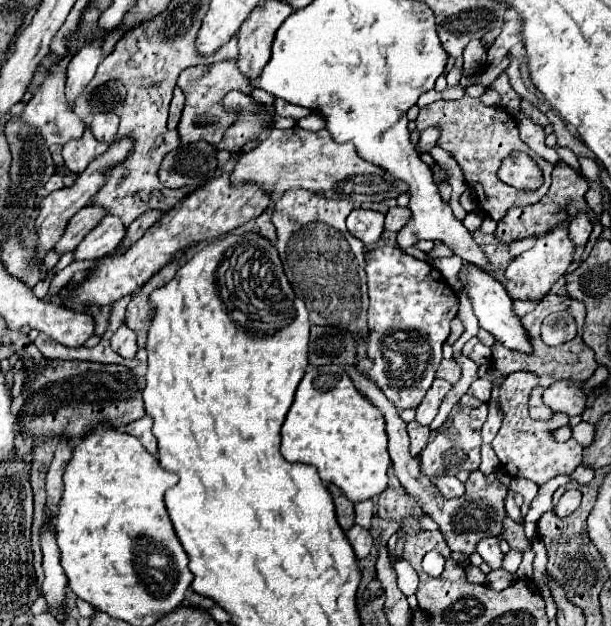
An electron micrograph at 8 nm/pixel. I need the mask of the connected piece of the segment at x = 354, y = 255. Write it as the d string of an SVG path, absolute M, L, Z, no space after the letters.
M291 189L289 193L277 197L271 221L277 229L277 249L285 267L285 275L293 285L295 295L305 301L309 309L309 321L313 325L333 325L351 331L357 347L355 369L369 379L369 369L373 367L373 361L367 355L369 297L367 297L367 277L365 277L365 249L363 249L363 241L353 237L345 227L345 219L353 211L353 207L355 207L353 201L325 201L325 197L317 197L317 193L309 193L305 189Z

